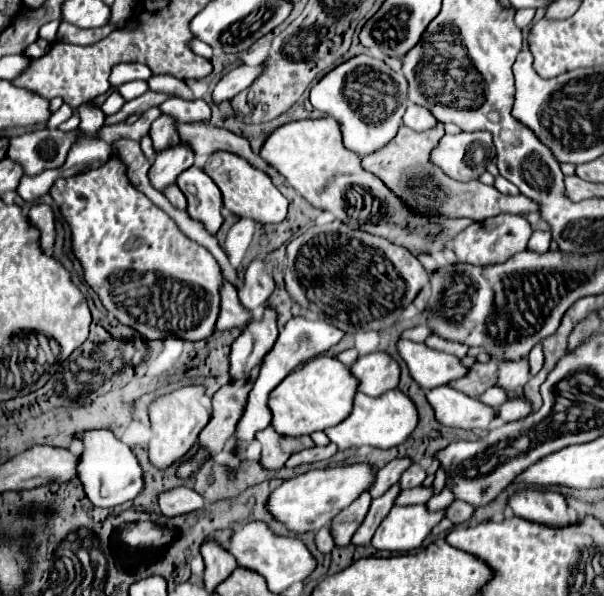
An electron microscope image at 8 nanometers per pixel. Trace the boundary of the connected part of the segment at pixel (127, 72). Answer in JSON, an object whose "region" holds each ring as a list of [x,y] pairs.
{"region":[[[120,63],[120,65],[116,65],[116,69],[112,69],[112,75],[110,75],[112,87],[118,87],[118,85],[128,83],[128,81],[136,81],[138,73],[150,75],[150,69],[146,65],[140,65],[140,63]]]}

